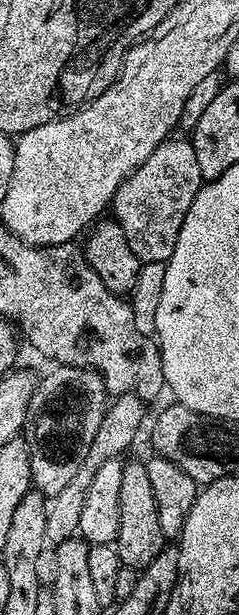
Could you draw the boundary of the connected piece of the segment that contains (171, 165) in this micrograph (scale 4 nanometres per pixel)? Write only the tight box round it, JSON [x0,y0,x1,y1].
[109,140,205,263]

